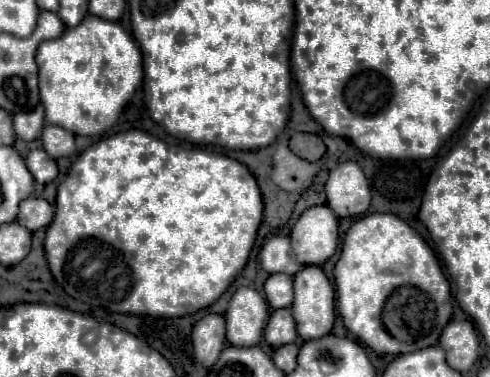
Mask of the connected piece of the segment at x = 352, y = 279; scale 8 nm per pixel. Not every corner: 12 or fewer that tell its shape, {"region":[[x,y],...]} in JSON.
{"region":[[375,212],[333,274],[345,328],[377,354],[439,342],[453,312],[429,244]]}

